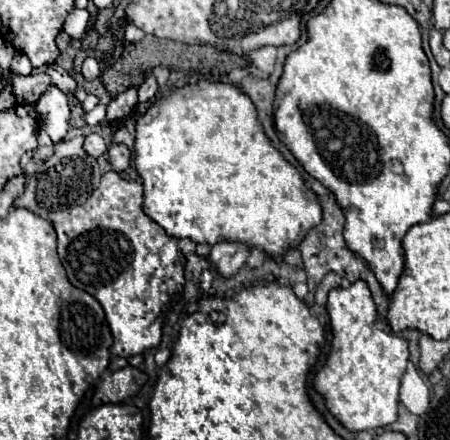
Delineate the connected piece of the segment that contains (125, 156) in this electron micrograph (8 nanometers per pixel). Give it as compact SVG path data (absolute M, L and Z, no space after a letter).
M113 144L109 148L109 164L111 164L111 170L123 172L125 168L129 168L129 162L131 162L131 150L125 144Z

